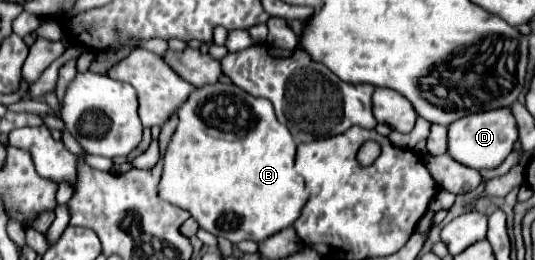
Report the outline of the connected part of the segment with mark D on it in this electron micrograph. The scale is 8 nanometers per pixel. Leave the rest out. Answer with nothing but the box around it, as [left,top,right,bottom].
[448,107,518,169]

